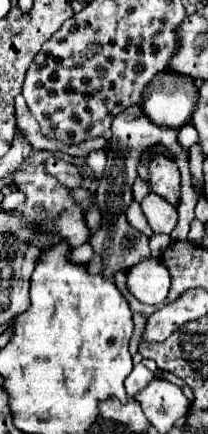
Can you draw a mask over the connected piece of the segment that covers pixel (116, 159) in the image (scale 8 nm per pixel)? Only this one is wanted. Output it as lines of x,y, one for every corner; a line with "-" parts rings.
133,105
133,107
125,109
123,113
119,113
117,119
113,119
111,131
113,131
113,137
107,147
107,165
105,165
101,183
97,187
97,205
103,215
103,225
91,237
91,245
95,249
95,259
89,261
89,273
105,273
107,277
113,277
119,269
129,269
149,257
149,239
141,231
131,227
125,219
125,211
133,199
133,195
131,195
133,169
137,167
137,159
141,157
141,153
155,143
162,143
170,152
171,157
175,159
175,163
179,165
181,175
189,173
189,153
178,143
177,129
175,131
161,129
161,127
153,125
141,113
139,105

